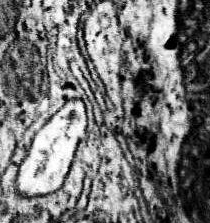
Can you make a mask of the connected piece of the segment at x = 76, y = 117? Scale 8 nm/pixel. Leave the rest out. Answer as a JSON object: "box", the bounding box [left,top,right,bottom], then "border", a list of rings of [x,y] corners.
{"box":[17,100,87,196],"border":[[[69,100],[65,106],[51,116],[51,120],[35,134],[33,144],[29,148],[27,158],[19,166],[17,176],[17,188],[23,196],[45,196],[63,186],[63,180],[69,172],[69,166],[73,162],[77,144],[85,138],[87,132],[87,114],[83,100]]]}

